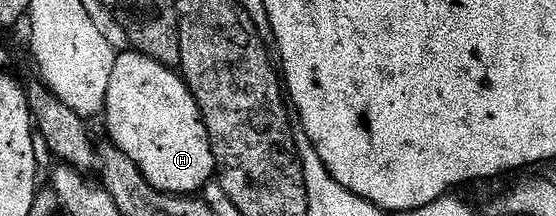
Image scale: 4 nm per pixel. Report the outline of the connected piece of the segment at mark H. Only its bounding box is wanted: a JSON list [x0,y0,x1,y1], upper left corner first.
[102,50,216,196]

